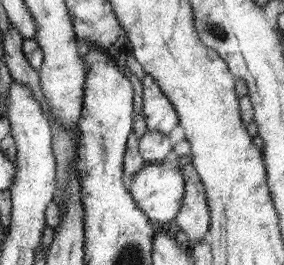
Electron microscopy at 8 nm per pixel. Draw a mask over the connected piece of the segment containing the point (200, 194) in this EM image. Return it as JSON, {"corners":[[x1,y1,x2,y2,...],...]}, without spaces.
{"corners":[[188,161,181,167,186,179,183,206,173,220,172,226,183,230,188,236,187,247,195,246,207,237,210,230,209,200,205,198,199,174,194,164]]}

